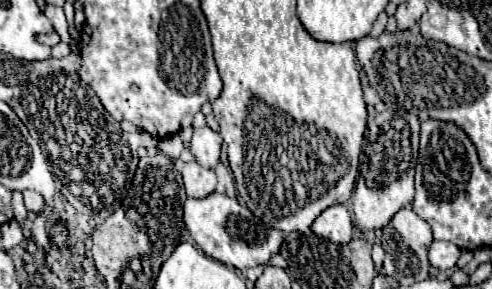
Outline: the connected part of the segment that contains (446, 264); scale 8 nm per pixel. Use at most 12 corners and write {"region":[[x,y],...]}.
{"region":[[433,242],[429,262],[441,272],[451,272],[461,250],[451,242]]}

